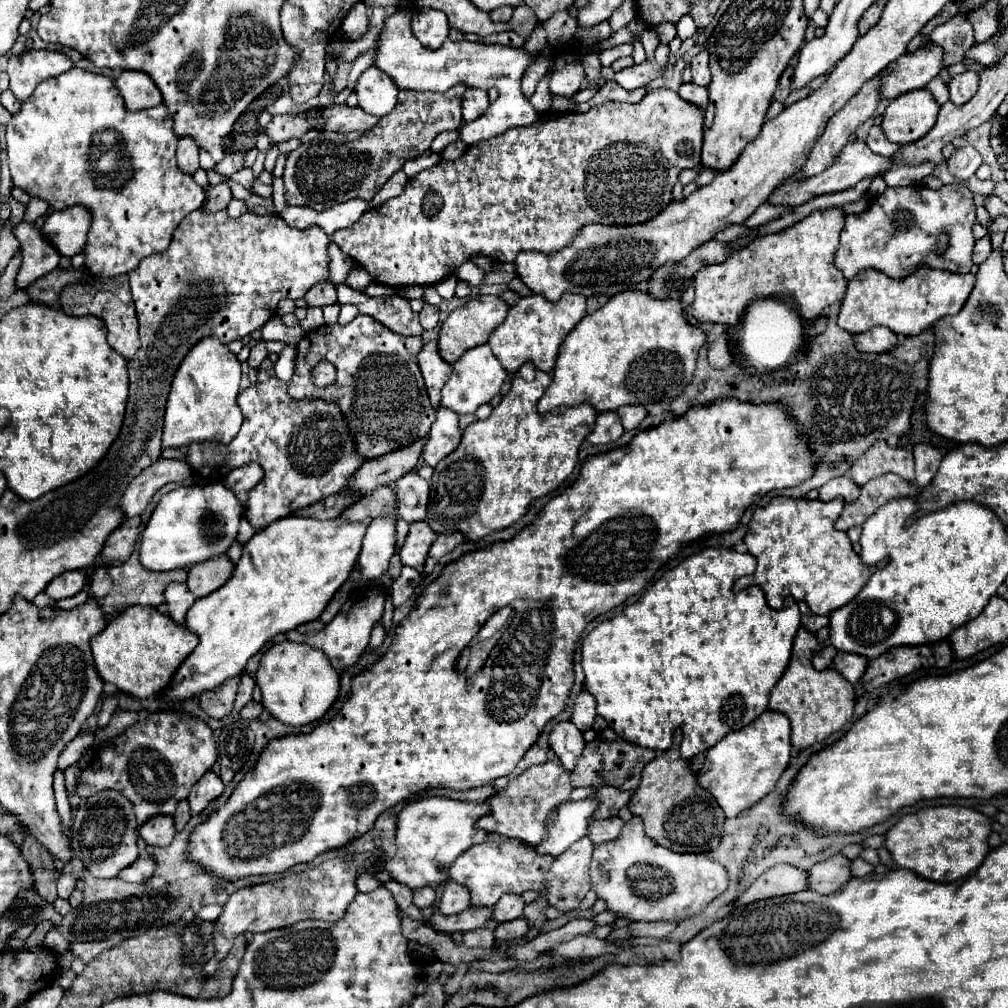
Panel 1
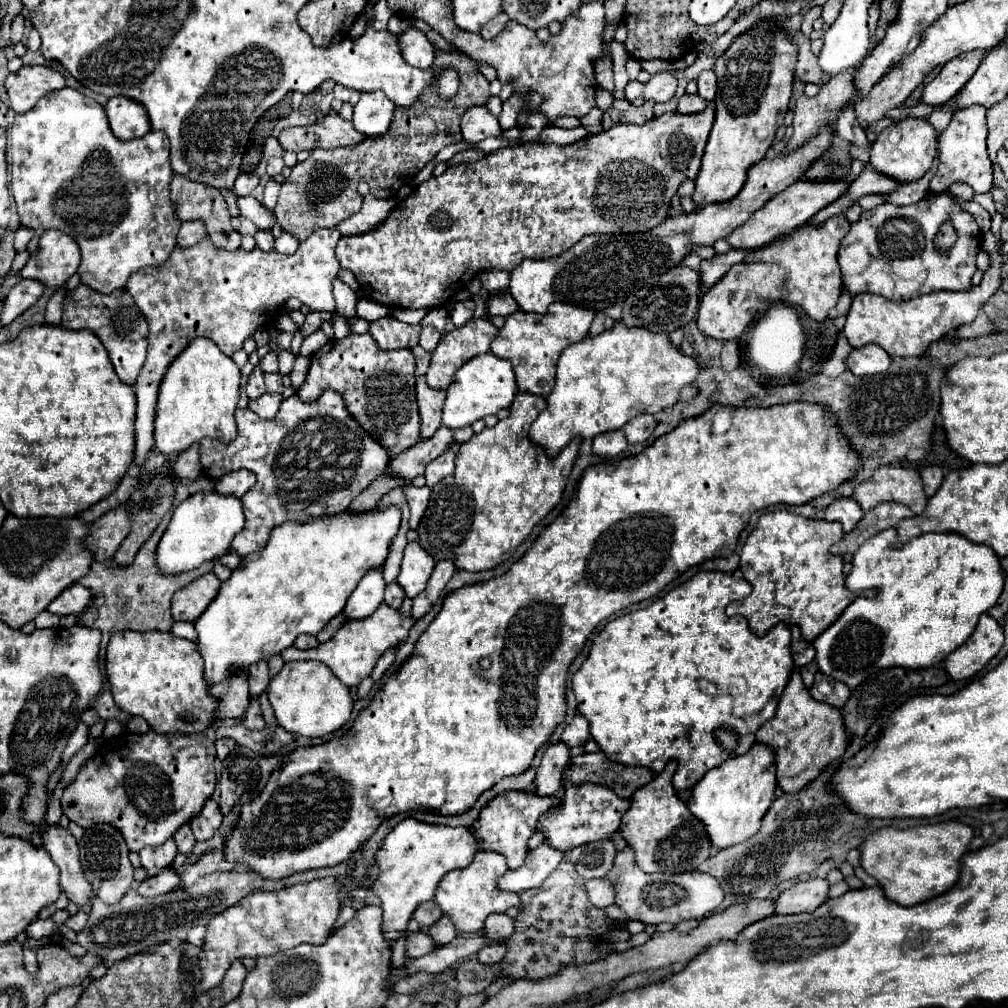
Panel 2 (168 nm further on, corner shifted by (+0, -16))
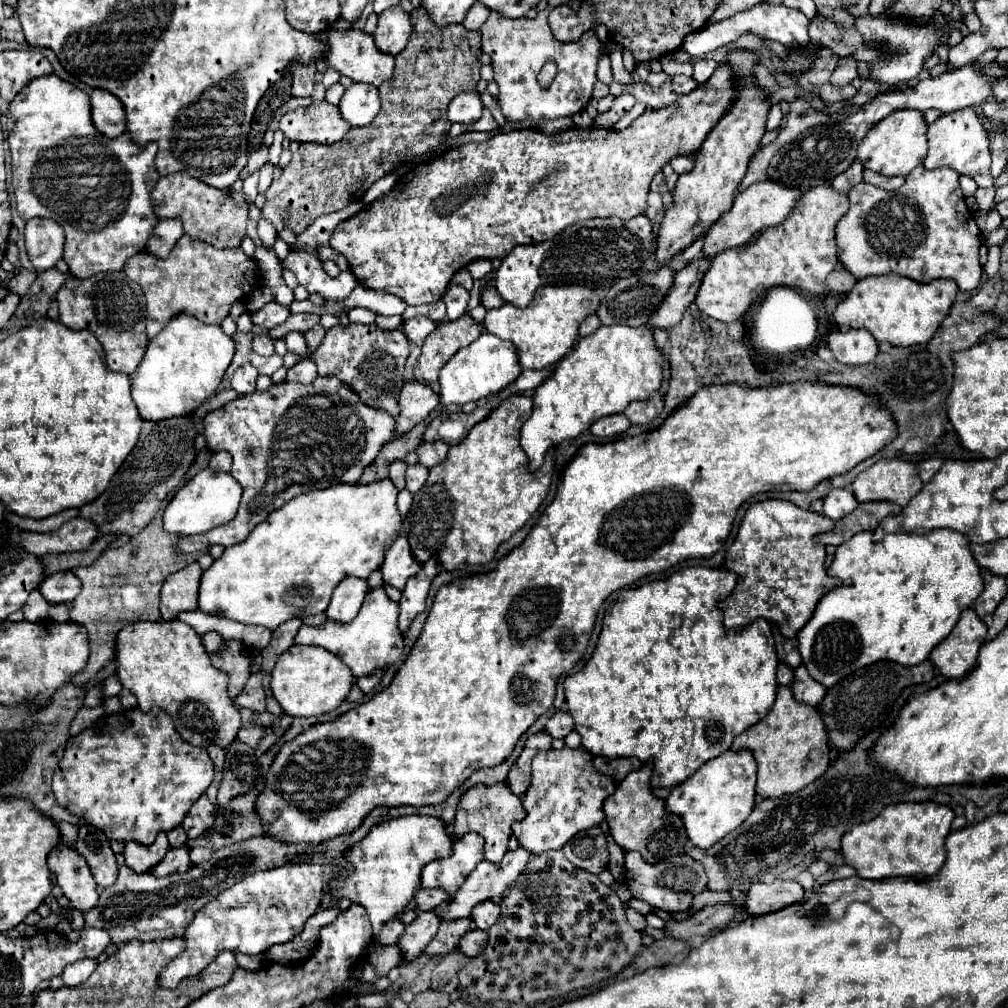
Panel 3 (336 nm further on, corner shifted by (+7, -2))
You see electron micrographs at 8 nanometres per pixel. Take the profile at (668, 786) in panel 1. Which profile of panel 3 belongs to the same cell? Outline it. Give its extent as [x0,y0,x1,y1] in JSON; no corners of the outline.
[604,764,688,864]

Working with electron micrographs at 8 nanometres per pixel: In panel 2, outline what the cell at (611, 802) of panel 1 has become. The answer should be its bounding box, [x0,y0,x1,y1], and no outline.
[537,764,629,852]

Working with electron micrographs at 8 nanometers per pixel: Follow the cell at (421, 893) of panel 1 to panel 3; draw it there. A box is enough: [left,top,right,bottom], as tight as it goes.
[414,888,448,910]

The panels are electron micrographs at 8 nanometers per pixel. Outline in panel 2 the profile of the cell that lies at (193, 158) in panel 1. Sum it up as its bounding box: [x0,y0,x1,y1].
[171,176,241,250]

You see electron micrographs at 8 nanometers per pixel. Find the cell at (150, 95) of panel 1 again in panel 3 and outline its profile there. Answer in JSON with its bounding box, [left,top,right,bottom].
[90,88,126,138]

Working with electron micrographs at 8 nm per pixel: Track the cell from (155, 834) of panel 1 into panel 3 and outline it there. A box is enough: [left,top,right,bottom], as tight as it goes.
[124,832,168,872]

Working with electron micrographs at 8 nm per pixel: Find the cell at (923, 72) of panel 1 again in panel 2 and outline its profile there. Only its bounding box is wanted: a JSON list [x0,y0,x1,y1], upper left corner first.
[923,50,987,106]

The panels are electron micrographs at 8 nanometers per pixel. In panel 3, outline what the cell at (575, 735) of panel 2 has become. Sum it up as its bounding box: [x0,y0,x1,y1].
[546,712,574,738]

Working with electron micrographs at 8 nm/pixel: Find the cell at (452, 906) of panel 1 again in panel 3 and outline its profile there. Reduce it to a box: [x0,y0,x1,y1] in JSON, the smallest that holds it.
[398,910,440,960]

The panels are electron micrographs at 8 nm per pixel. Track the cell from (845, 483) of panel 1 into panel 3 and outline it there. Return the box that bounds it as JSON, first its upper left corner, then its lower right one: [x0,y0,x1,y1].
[822,488,858,522]

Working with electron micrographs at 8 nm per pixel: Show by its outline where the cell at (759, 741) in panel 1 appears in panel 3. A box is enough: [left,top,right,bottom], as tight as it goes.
[666,750,756,850]

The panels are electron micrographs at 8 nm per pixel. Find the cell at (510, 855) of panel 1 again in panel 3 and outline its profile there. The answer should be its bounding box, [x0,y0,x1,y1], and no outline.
[420,834,484,898]

